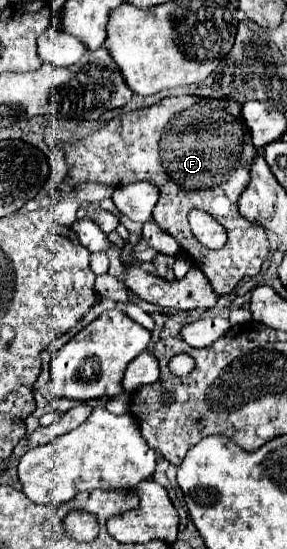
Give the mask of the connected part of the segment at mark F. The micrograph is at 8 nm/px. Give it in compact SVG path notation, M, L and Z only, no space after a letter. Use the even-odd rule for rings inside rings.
M168 96L148 108L120 114L108 120L102 128L88 132L88 134L80 134L80 136L68 130L54 132L52 122L50 122L44 130L46 144L56 146L56 136L62 140L62 148L64 148L66 164L68 164L68 176L74 180L74 186L80 186L84 182L98 182L104 186L118 188L118 186L126 186L126 184L142 182L142 180L156 184L160 188L160 200L152 210L154 222L176 238L176 242L194 262L194 266L204 270L204 274L210 278L210 284L214 286L218 296L230 294L242 278L256 276L260 272L260 266L270 250L270 242L262 226L248 222L238 212L238 198L250 182L250 164L256 156L256 148L250 142L250 132L244 124L238 102L206 100L206 98L196 98L196 96ZM192 208L206 210L226 228L228 242L224 248L220 250L202 248L202 244L194 238L188 226L188 212Z

